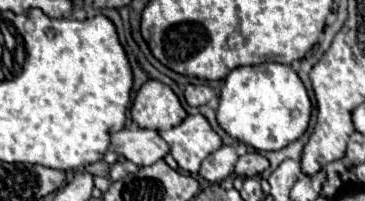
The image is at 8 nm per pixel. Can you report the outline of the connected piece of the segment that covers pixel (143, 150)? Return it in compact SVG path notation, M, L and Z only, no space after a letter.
M129 126L119 132L113 132L111 148L119 156L139 166L151 166L157 160L165 158L165 154L169 154L169 144L159 136L159 132L137 126Z

